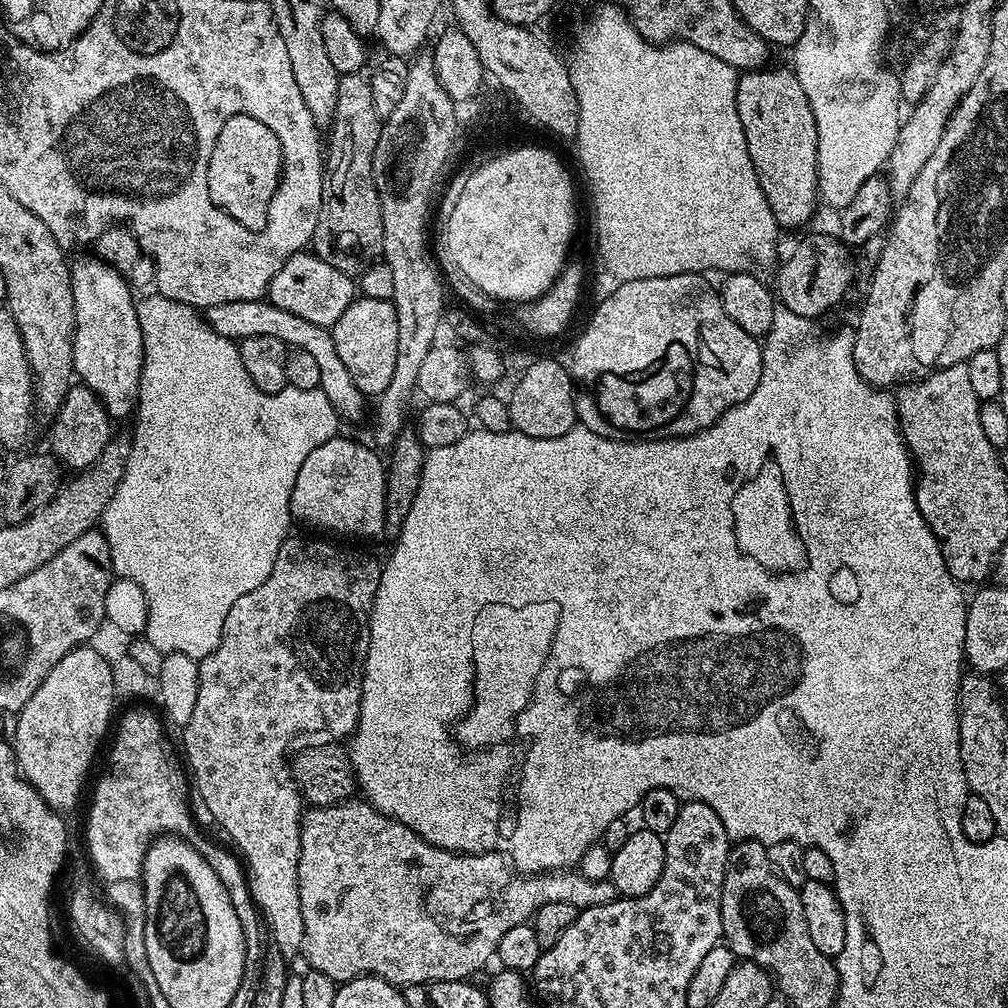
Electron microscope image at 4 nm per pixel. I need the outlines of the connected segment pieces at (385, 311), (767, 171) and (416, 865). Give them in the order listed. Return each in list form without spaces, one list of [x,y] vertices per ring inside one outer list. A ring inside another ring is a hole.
[[[374,298],[353,299],[350,307],[338,318],[331,329],[334,338],[334,350],[338,350],[338,358],[350,370],[350,378],[354,386],[363,392],[365,397],[378,398],[386,386],[390,386],[390,378],[394,378],[394,366],[398,362],[398,314],[396,305],[391,300],[375,300]]]
[[[784,66],[777,72],[769,70],[748,70],[736,82],[736,109],[742,122],[742,130],[746,134],[750,162],[754,162],[754,170],[758,174],[758,182],[762,186],[762,194],[766,194],[766,202],[770,202],[770,210],[774,214],[777,225],[784,228],[800,228],[816,212],[818,205],[818,130],[814,122],[814,110],[810,110],[810,102],[798,82],[791,67]]]
[[[356,803],[329,804],[327,808],[309,807],[303,813],[300,826],[300,853],[297,868],[298,898],[302,906],[302,926],[304,927],[302,956],[308,959],[307,967],[311,971],[326,974],[334,981],[343,982],[359,976],[380,976],[388,983],[397,986],[430,984],[434,980],[467,981],[488,959],[491,961],[495,957],[498,942],[502,942],[502,934],[506,934],[506,930],[510,930],[510,926],[518,926],[531,921],[536,911],[542,906],[546,906],[546,902],[570,902],[570,906],[583,910],[594,906],[606,906],[610,902],[621,899],[620,892],[610,878],[587,880],[579,870],[525,874],[513,868],[511,863],[498,852],[477,852],[475,854],[448,852],[444,848],[426,843],[414,830],[402,826],[402,822],[383,816],[371,804]]]

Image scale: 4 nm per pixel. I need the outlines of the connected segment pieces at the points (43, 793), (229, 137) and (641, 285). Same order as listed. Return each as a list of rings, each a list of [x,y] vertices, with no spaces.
[[[91,646],[70,650],[52,667],[50,674],[42,678],[42,686],[34,690],[30,702],[22,706],[16,720],[16,737],[11,737],[12,751],[16,753],[16,766],[21,776],[31,784],[44,803],[57,814],[65,814],[80,800],[84,788],[84,775],[92,768],[92,759],[108,732],[112,720],[112,706],[118,702],[111,677],[110,666],[105,656],[98,654]]]
[[[249,115],[228,118],[215,143],[207,171],[211,200],[242,226],[260,232],[268,224],[269,206],[282,175],[283,156],[277,135]]]
[[[687,272],[673,276],[625,280],[617,283],[616,289],[597,306],[592,321],[585,326],[584,333],[576,340],[576,349],[572,352],[572,364],[570,363],[576,393],[576,415],[579,423],[587,431],[597,432],[598,435],[609,438],[628,438],[633,434],[651,433],[648,432],[651,428],[660,428],[663,424],[678,419],[683,412],[689,412],[692,415],[696,426],[707,426],[714,423],[727,408],[735,408],[738,402],[742,402],[746,398],[750,398],[750,394],[754,394],[754,386],[758,386],[758,378],[762,378],[764,354],[761,341],[755,336],[746,334],[746,330],[742,330],[742,326],[738,326],[738,322],[730,319],[730,314],[726,314],[726,310],[722,306],[717,289],[711,288],[704,279],[703,275]]]

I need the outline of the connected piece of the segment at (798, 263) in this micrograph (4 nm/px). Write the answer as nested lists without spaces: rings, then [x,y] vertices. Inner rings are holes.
[[[816,232],[796,244],[796,249],[779,265],[775,291],[785,309],[794,310],[801,318],[820,318],[823,312],[831,310],[844,300],[848,287],[852,284],[852,256],[849,245],[835,235],[827,236]]]

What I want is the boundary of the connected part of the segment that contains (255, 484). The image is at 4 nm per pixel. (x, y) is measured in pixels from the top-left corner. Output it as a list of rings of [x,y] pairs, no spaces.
[[[159,294],[151,295],[144,297],[141,295],[136,305],[138,326],[142,330],[144,339],[144,372],[140,375],[138,415],[135,417],[136,433],[130,436],[131,448],[125,473],[105,512],[101,514],[98,524],[110,546],[113,573],[117,577],[133,580],[145,592],[145,598],[148,600],[146,639],[163,654],[177,652],[199,662],[218,646],[222,638],[222,626],[226,622],[226,614],[230,614],[230,606],[234,606],[234,602],[238,602],[242,594],[250,594],[250,590],[258,590],[258,586],[262,586],[262,582],[270,578],[270,570],[274,570],[278,550],[290,535],[288,524],[293,523],[290,494],[294,490],[298,470],[302,470],[302,462],[310,458],[310,450],[318,450],[322,442],[331,440],[337,435],[339,428],[336,427],[341,427],[342,421],[336,415],[334,406],[330,406],[330,398],[326,398],[326,394],[322,394],[319,388],[298,390],[286,387],[269,396],[265,392],[258,391],[246,374],[246,366],[242,366],[237,341],[228,340],[222,334],[218,334],[210,327],[207,319],[188,304]]]

